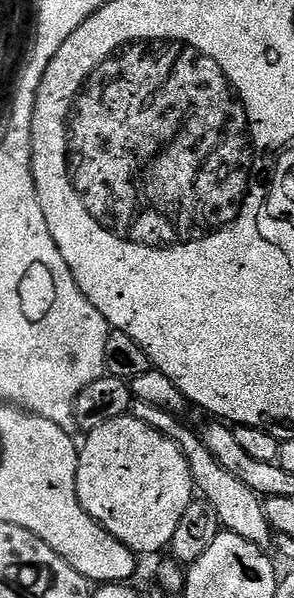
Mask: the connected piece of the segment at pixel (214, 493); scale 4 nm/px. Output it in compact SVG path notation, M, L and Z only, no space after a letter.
M138 399L130 402L129 417L148 424L149 427L177 444L188 462L195 489L205 501L212 505L220 520L221 527L227 533L241 536L249 543L256 544L257 547L265 550L273 545L274 533L268 524L267 517L264 516L261 497L232 476L230 472L221 468L220 464L216 462L216 458L212 456L212 452L204 447L202 439L192 426L191 428L186 426L177 415L164 412L156 405Z

